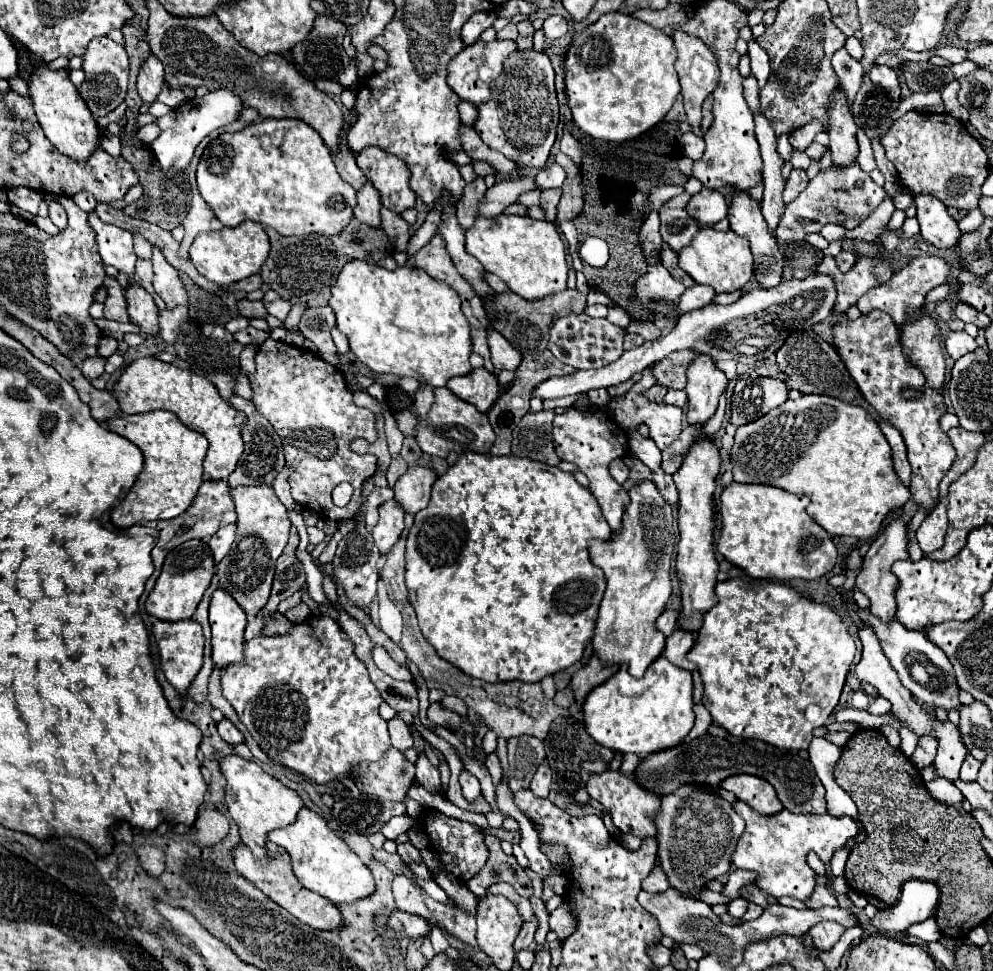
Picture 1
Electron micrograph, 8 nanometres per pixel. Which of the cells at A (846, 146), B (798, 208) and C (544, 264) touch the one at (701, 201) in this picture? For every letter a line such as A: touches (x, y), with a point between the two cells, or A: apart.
A: apart
B: apart
C: apart

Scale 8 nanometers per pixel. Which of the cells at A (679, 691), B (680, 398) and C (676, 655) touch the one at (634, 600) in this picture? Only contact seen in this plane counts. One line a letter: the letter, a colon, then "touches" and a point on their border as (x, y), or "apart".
A: touches (644, 672)
B: apart
C: touches (664, 646)

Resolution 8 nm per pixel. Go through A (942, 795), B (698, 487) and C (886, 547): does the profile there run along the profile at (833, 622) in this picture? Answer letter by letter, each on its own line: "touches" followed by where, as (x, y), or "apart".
A: apart
B: touches (710, 608)
C: apart

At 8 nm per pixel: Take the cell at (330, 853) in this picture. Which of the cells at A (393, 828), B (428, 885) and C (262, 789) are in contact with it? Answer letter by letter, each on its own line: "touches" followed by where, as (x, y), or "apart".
A: apart
B: apart
C: touches (285, 826)

